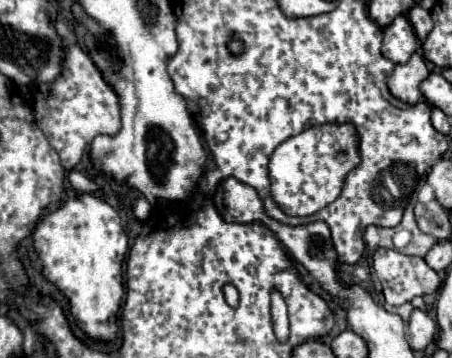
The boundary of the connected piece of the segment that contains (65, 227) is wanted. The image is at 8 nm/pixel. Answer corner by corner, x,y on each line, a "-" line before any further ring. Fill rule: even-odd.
78,195
36,225
34,249
44,263
46,279
68,297
78,327
94,339
114,341
116,313
124,295
122,265
128,251
120,215
100,197

